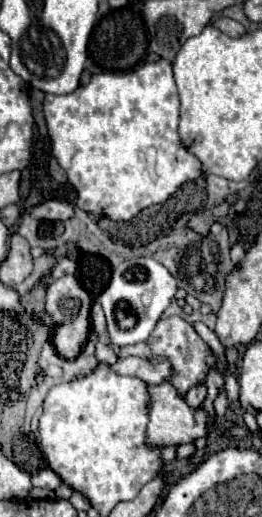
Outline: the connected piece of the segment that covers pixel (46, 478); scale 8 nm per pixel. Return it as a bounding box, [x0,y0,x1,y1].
[31,470,62,491]

